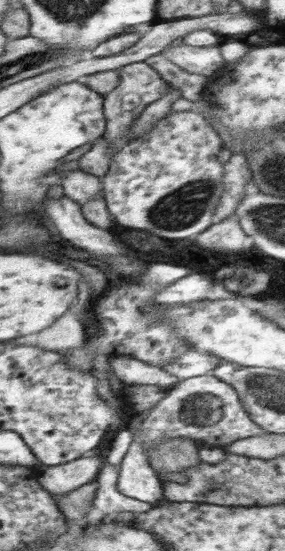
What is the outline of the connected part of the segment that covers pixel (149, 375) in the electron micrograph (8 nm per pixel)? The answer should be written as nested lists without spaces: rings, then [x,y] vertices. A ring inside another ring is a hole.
[[[124,355],[122,358],[112,358],[111,368],[119,380],[128,384],[158,385],[167,392],[177,387],[181,379],[170,372],[164,372],[162,367],[150,366],[133,356]]]

